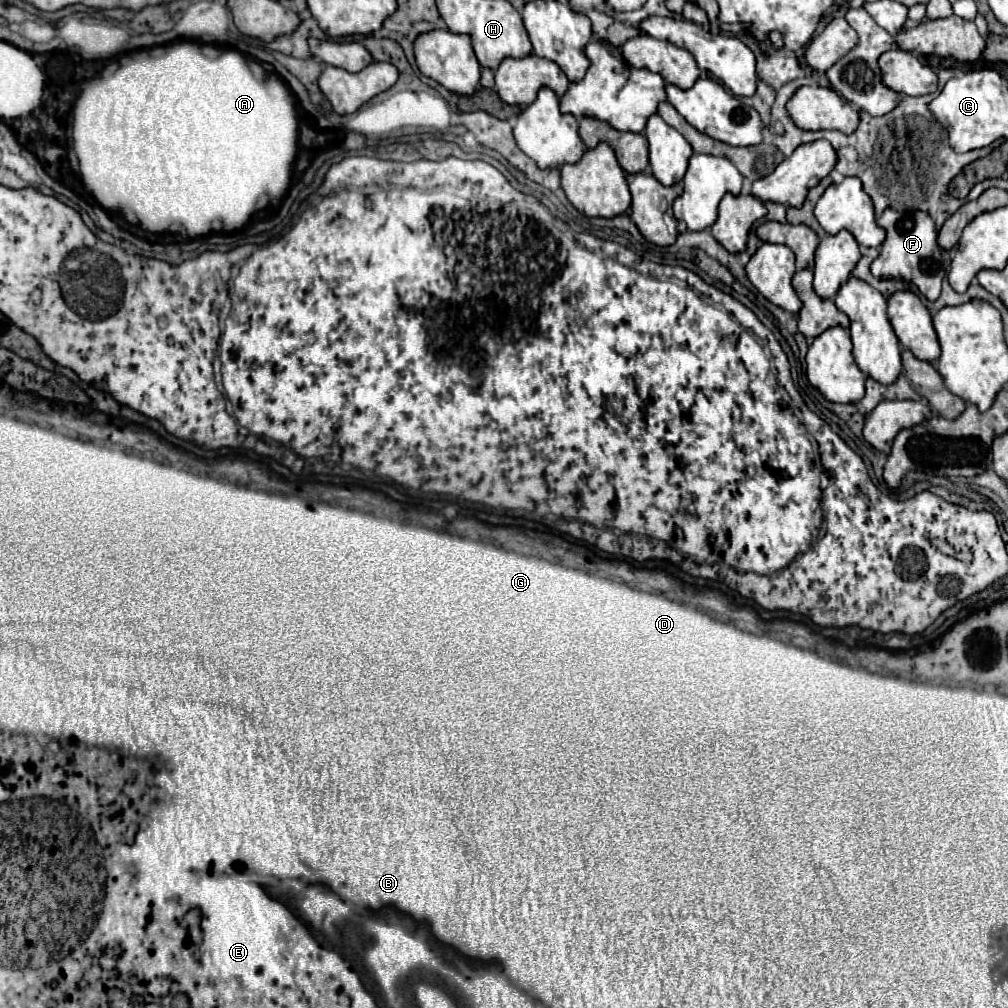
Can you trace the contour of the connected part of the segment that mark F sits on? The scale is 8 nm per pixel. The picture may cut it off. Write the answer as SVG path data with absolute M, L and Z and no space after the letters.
M884 210L884 214L878 218L878 224L886 230L886 240L880 248L880 256L872 262L872 274L880 280L900 280L914 284L924 298L936 300L940 296L946 272L940 262L934 220L926 212L898 214L894 210Z

